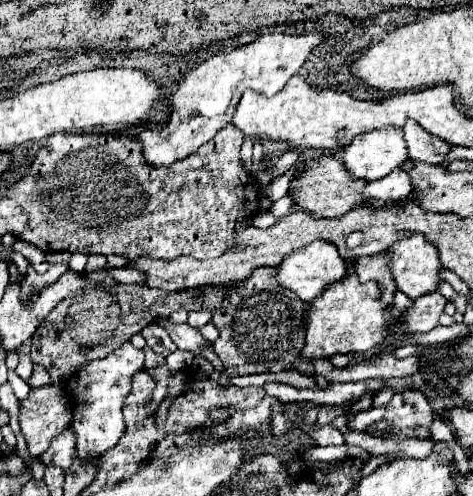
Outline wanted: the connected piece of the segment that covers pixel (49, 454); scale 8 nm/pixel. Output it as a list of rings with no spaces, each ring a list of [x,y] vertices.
[[[66,428],[52,440],[52,446],[40,456],[40,462],[44,466],[58,466],[62,470],[68,470],[74,458],[76,458],[76,440],[72,438],[72,430]]]

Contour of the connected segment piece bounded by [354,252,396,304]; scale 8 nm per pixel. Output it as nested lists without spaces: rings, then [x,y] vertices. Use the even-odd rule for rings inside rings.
[[[384,252],[366,258],[356,258],[354,272],[358,274],[360,282],[376,280],[382,286],[382,302],[392,304],[396,282],[392,282],[392,270],[388,270],[388,258],[384,258]]]

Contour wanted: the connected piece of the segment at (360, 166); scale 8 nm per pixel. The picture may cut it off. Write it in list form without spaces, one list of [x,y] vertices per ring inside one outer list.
[[[386,126],[364,132],[342,152],[342,162],[350,174],[362,180],[378,180],[408,160],[402,130]]]

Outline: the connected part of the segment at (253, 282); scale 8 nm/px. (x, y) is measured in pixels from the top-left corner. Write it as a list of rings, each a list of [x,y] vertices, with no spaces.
[[[270,266],[254,270],[252,276],[234,286],[236,290],[212,316],[212,324],[220,330],[220,338],[212,346],[226,370],[232,374],[292,370],[294,362],[300,360],[300,346],[304,346],[306,304],[276,282],[276,268]]]

